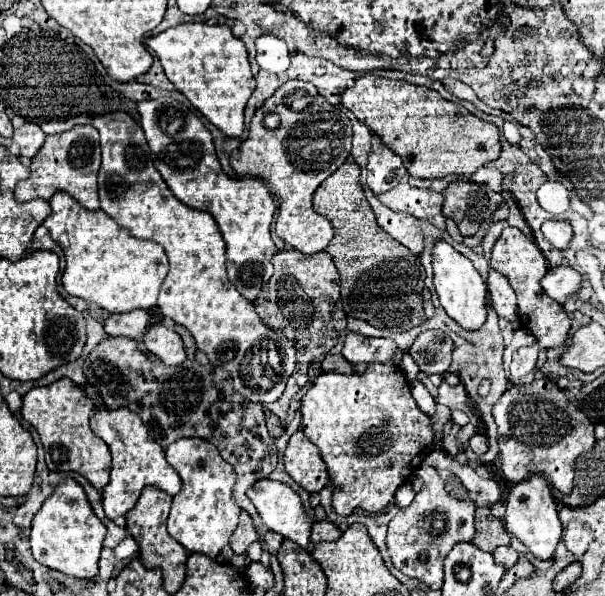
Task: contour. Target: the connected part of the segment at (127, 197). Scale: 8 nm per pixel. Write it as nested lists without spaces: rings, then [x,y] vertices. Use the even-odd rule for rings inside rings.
[[[113,112],[95,118],[75,116],[69,120],[49,120],[41,124],[41,130],[45,134],[59,134],[75,124],[91,124],[101,136],[101,210],[125,226],[135,238],[161,244],[169,256],[171,270],[157,300],[161,314],[191,332],[197,348],[209,356],[211,364],[225,368],[233,376],[233,386],[243,398],[259,404],[279,400],[295,370],[295,342],[289,342],[281,330],[265,326],[255,306],[229,282],[226,245],[215,218],[209,212],[185,206],[171,194],[149,158],[151,152],[141,126],[129,114]]]

